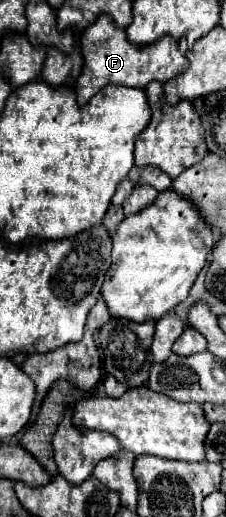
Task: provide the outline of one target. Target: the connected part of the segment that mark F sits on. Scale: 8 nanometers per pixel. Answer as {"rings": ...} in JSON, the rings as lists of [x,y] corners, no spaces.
{"rings":[[[97,18],[97,22],[93,22],[89,28],[83,30],[81,54],[83,54],[83,70],[75,82],[75,94],[79,106],[85,106],[87,100],[91,100],[91,96],[95,96],[107,84],[121,84],[133,88],[145,88],[153,80],[165,84],[177,74],[183,74],[189,66],[189,60],[179,52],[177,42],[171,42],[171,38],[163,38],[163,42],[147,46],[147,50],[135,50],[135,46],[127,42],[125,32],[119,34],[119,30],[115,30],[115,26],[107,22],[107,18]]]}

